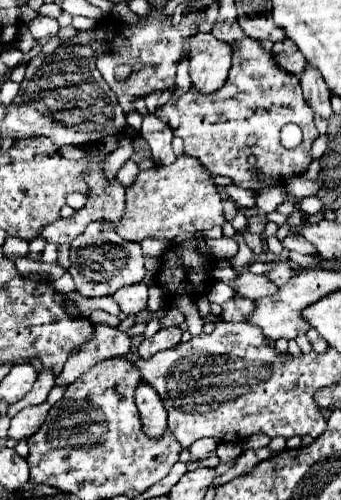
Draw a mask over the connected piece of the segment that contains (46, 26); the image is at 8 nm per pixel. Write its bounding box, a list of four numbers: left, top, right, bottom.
[28,16,58,40]

